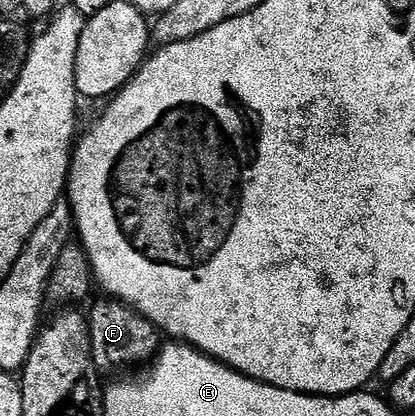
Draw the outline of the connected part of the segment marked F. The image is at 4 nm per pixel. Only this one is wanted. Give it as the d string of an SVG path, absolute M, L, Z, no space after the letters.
M100 298L87 313L88 333L92 361L97 372L107 374L115 368L132 368L135 364L147 365L162 347L162 333L135 308L112 298Z

